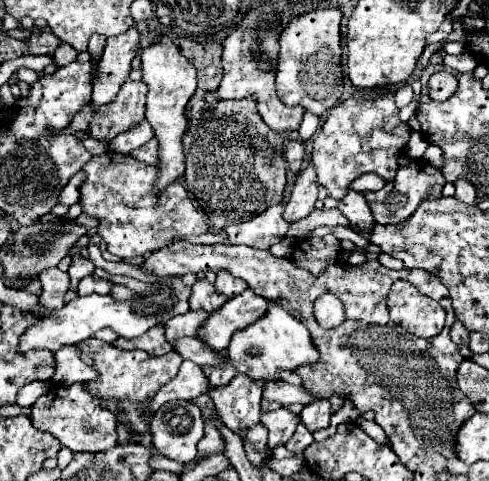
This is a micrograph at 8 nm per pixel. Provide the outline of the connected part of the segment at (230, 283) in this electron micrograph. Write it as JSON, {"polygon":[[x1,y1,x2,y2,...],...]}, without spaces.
{"polygon":[[217,273,217,279,215,279,215,287,217,291,225,293,227,297,235,297,239,295,241,291,249,289,249,285,237,277,233,277,231,273]]}

